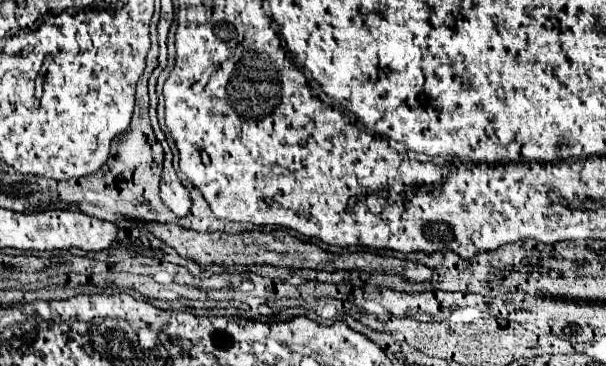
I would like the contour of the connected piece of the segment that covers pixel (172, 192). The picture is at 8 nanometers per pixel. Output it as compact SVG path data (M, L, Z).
M152 121L152 129L154 129L154 135L156 139L162 143L164 147L164 153L166 153L166 159L164 159L164 171L162 171L162 179L160 179L160 197L162 201L166 203L166 207L178 215L178 217L184 217L190 209L190 193L188 189L180 183L180 179L176 177L176 171L172 167L172 151L166 143L166 137L158 125L158 121Z

